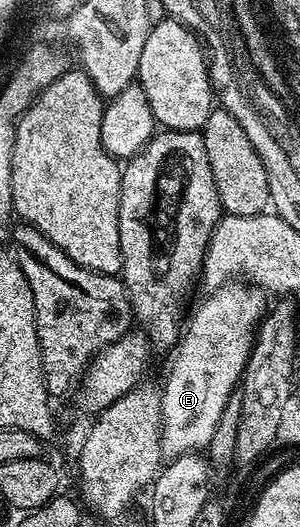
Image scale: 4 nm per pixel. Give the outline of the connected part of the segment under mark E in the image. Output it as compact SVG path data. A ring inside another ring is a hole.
M233 280L228 285L220 286L216 290L211 291L207 295L209 297L197 308L192 314L192 319L187 319L186 329L181 333L178 345L175 347L174 353L171 355L172 367L168 370L168 379L162 382L160 391L160 449L165 455L175 456L177 454L191 454L193 452L203 451L210 444L210 440L214 436L214 428L218 428L218 420L222 416L222 408L226 408L226 400L241 385L241 378L244 375L244 369L247 366L247 360L251 356L254 335L257 332L257 326L261 323L261 319L266 314L266 305L264 299L266 294L257 286L245 284L240 280Z

